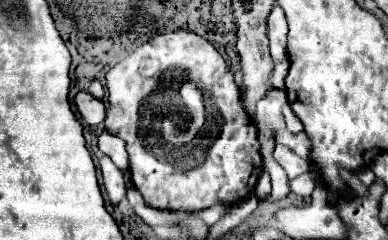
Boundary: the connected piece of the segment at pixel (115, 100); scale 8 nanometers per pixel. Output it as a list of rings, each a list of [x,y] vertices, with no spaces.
[[[188,30],[154,36],[106,72],[106,90],[108,110],[104,126],[126,142],[132,182],[152,208],[200,212],[216,204],[234,206],[254,192],[262,174],[258,128],[242,108],[234,74],[208,40]]]

